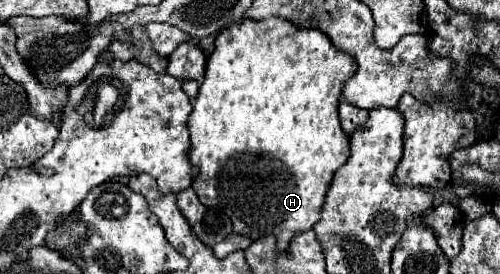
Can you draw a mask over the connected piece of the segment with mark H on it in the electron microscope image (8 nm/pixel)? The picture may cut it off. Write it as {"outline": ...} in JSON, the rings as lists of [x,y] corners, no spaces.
{"outline":[[[266,18],[264,22],[244,20],[240,26],[234,24],[234,26],[226,28],[224,32],[220,32],[218,38],[216,38],[216,48],[208,56],[204,82],[198,90],[198,96],[194,100],[194,108],[192,108],[190,118],[188,118],[188,130],[190,130],[190,142],[192,142],[188,158],[190,158],[190,164],[198,168],[198,174],[194,174],[194,180],[192,180],[192,188],[200,196],[200,202],[204,202],[204,206],[224,208],[228,218],[232,220],[232,226],[234,226],[236,234],[250,236],[252,240],[260,240],[260,238],[272,234],[272,236],[276,236],[276,254],[286,252],[290,240],[296,234],[310,230],[318,222],[320,208],[324,204],[324,198],[326,198],[328,186],[332,182],[332,176],[348,160],[348,154],[350,154],[348,134],[340,128],[338,104],[340,104],[340,98],[342,98],[342,84],[354,72],[356,72],[354,60],[348,54],[338,52],[332,46],[332,42],[328,40],[326,34],[322,34],[320,30],[298,30],[290,22],[284,22],[282,18]]]}

